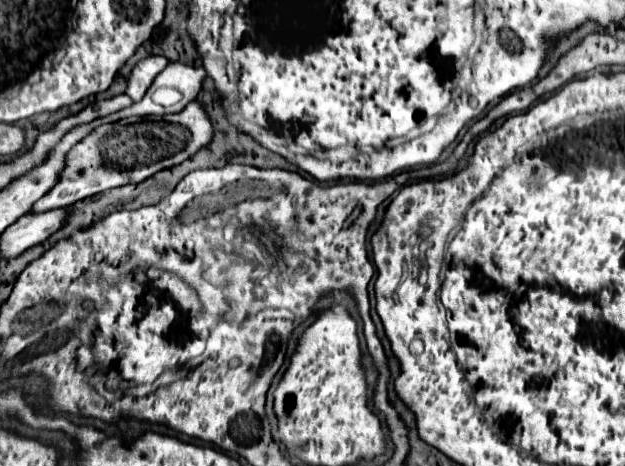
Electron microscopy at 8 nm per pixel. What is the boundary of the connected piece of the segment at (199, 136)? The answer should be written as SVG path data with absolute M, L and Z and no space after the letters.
M190 102L182 112L168 116L148 116L134 124L118 120L100 124L84 140L70 148L56 184L32 206L32 212L48 212L70 206L104 190L142 182L164 168L172 168L190 158L202 144L212 140L212 124L198 102Z

